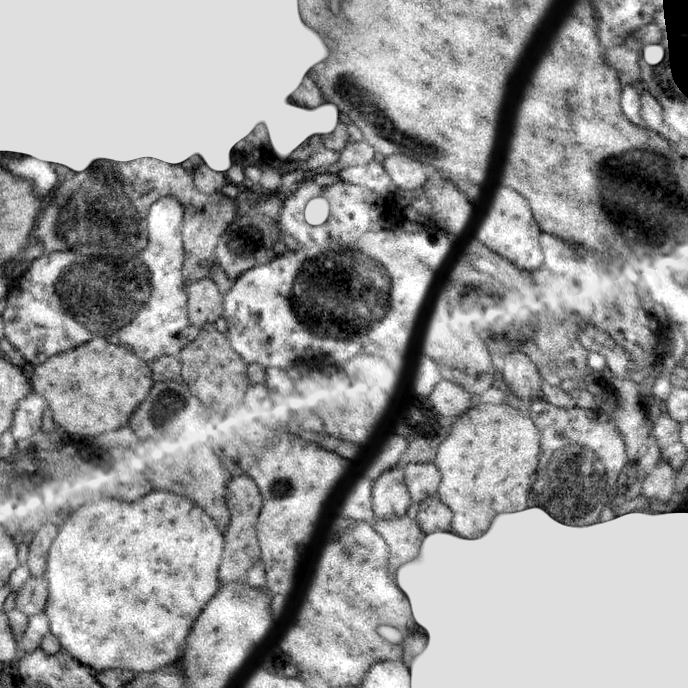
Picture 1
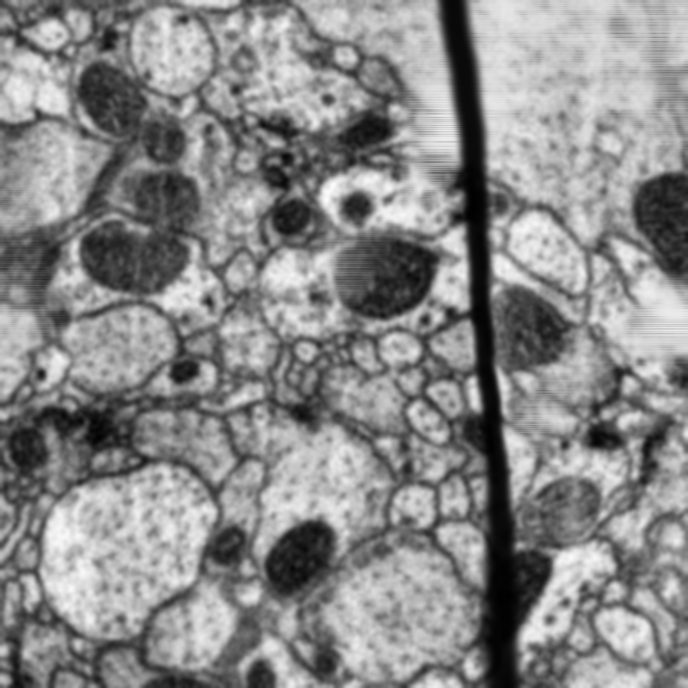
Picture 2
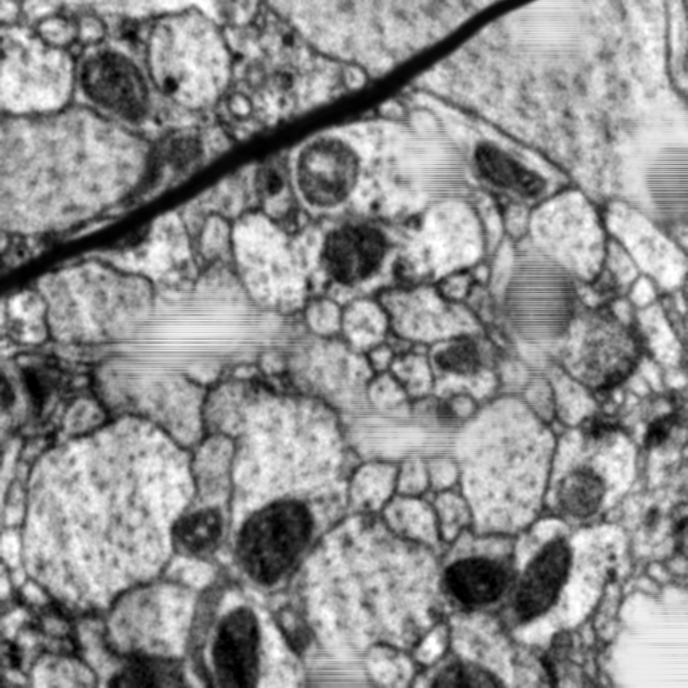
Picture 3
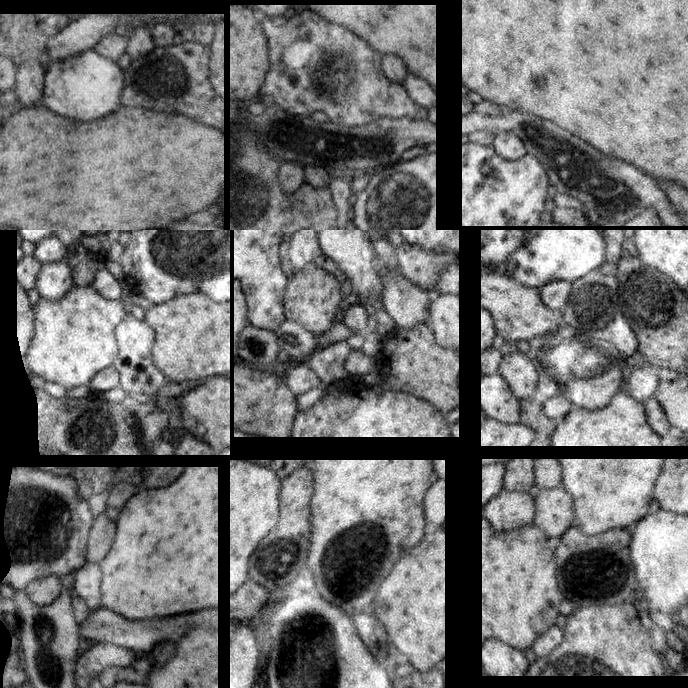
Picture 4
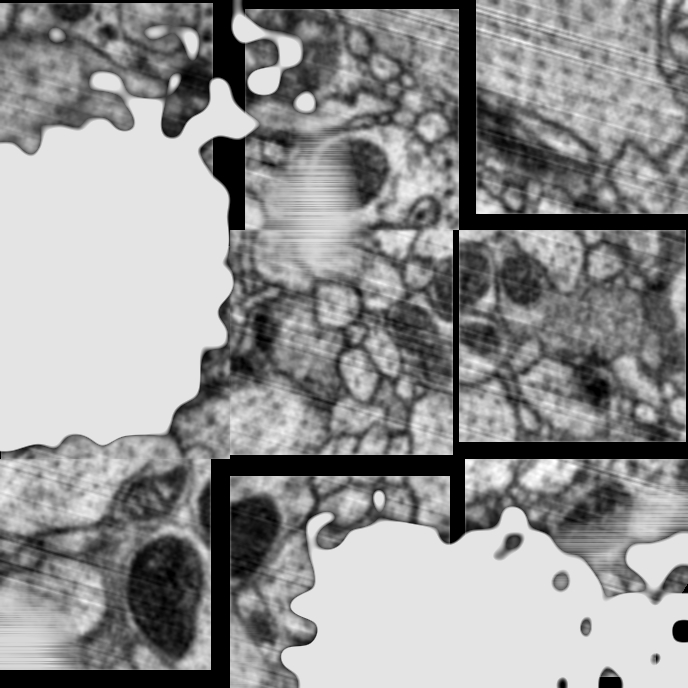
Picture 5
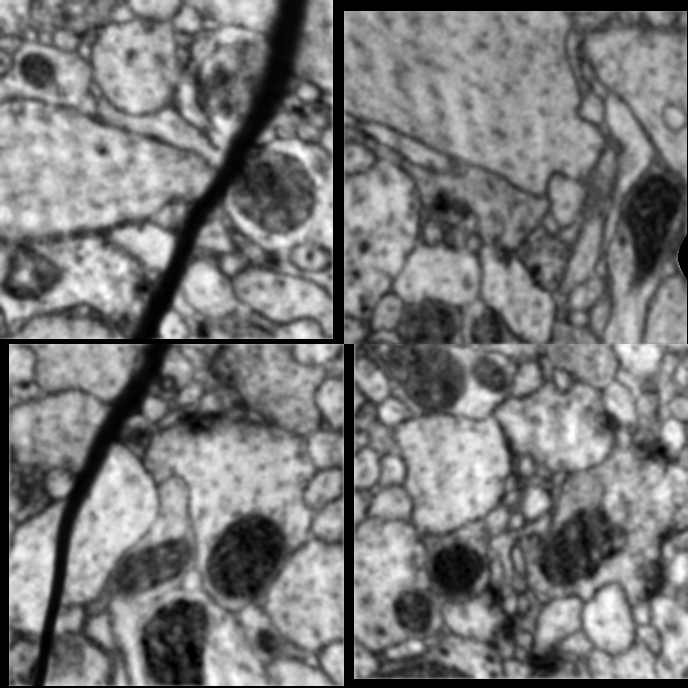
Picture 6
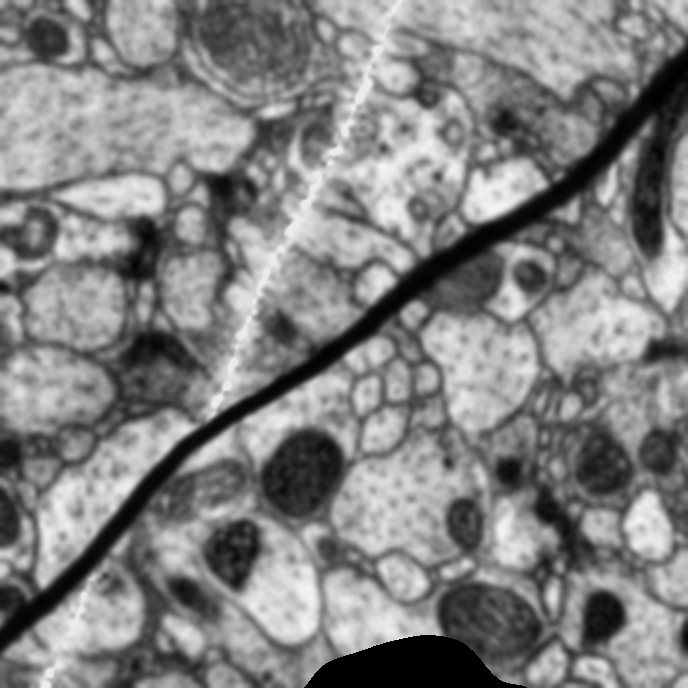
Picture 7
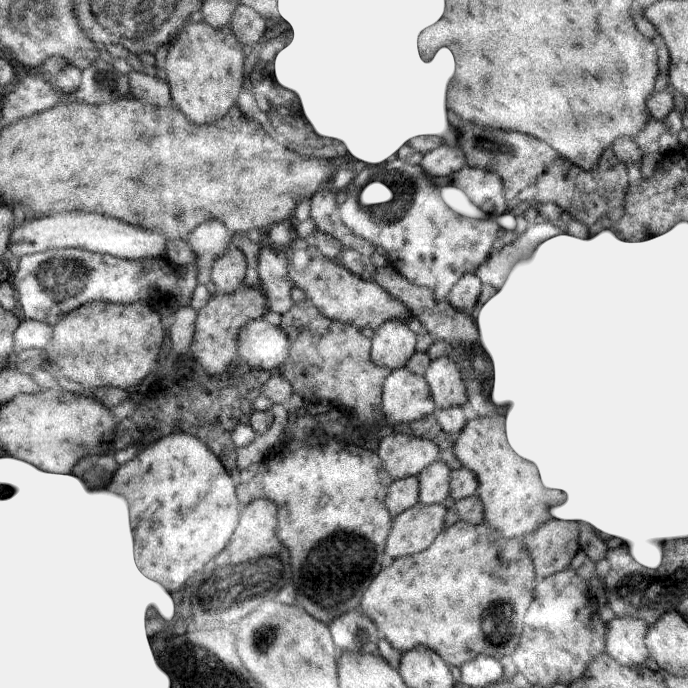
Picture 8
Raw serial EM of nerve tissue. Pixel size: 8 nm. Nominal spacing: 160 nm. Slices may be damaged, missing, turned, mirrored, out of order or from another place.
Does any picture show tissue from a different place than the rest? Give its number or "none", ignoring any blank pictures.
none

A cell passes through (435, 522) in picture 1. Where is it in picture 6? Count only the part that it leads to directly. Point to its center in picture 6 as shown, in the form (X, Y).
(394, 503)

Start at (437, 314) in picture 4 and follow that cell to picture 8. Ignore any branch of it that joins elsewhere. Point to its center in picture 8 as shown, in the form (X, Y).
(394, 344)

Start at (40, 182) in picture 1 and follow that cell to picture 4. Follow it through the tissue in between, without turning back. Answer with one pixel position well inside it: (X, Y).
(85, 87)

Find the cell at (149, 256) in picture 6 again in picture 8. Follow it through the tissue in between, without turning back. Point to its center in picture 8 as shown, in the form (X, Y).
(97, 233)

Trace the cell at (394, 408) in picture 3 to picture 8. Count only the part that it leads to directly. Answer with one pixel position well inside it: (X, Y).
(407, 396)

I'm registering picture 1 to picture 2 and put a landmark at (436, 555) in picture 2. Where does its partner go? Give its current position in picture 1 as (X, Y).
(379, 546)

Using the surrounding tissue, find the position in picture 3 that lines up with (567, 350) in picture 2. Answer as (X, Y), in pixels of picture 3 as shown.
(579, 330)

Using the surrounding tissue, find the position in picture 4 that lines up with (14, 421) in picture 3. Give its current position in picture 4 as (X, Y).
(99, 475)

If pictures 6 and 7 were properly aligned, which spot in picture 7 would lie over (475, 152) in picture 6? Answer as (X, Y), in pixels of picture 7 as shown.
(519, 66)

